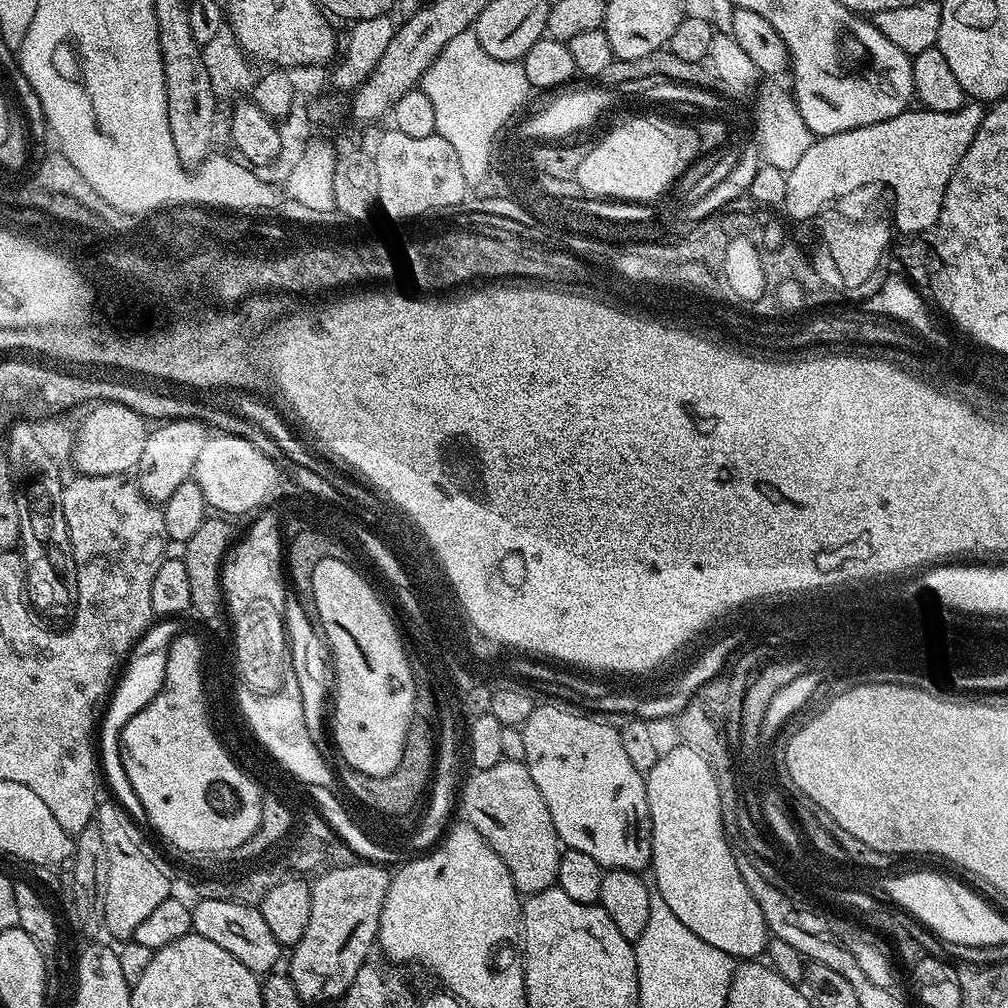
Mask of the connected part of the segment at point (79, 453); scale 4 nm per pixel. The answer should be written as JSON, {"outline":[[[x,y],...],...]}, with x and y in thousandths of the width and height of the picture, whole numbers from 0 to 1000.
{"outline":[[[96,400],[91,410],[76,427],[79,438],[75,440],[75,465],[80,472],[122,472],[134,465],[141,454],[145,435],[149,428],[148,418],[142,417],[129,403]]]}

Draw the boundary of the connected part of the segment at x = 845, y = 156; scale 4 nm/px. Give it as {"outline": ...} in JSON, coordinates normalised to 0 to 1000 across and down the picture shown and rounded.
{"outline":[[[972,101],[957,102],[949,111],[928,111],[916,105],[879,117],[879,121],[867,121],[863,125],[851,125],[851,129],[839,129],[835,133],[823,133],[807,138],[802,149],[792,160],[792,165],[781,170],[780,196],[777,209],[782,209],[783,219],[810,210],[810,202],[841,190],[841,183],[849,179],[885,179],[889,173],[905,173],[905,179],[917,179],[923,192],[938,192],[942,173],[954,161],[954,153],[966,139],[966,133],[974,121],[978,107]]]}

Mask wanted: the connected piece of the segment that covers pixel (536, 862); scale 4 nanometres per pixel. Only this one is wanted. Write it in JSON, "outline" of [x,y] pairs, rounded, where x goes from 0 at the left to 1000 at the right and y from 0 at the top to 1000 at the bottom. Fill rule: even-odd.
{"outline":[[[501,752],[490,760],[477,762],[459,775],[454,794],[460,797],[459,813],[482,831],[482,835],[502,855],[513,885],[537,885],[552,877],[558,838],[550,823],[550,812],[542,804],[542,796],[526,772],[519,753]]]}

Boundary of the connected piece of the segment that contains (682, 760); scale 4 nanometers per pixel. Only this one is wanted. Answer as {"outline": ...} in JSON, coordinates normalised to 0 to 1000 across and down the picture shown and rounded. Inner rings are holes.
{"outline":[[[685,741],[665,742],[663,747],[641,768],[643,779],[643,807],[647,813],[647,851],[645,868],[651,873],[651,882],[661,891],[661,899],[683,922],[688,923],[696,935],[704,935],[711,942],[735,953],[749,952],[759,947],[764,926],[748,895],[748,887],[740,883],[736,867],[732,867],[731,846],[722,838],[714,807],[711,769],[701,752]]]}

